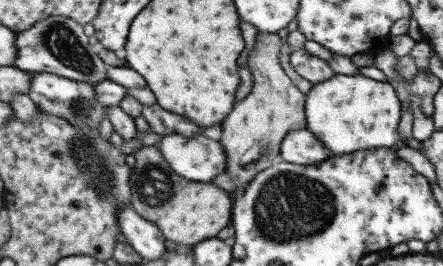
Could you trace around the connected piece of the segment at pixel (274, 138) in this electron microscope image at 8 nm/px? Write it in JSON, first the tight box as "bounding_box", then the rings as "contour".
{"bounding_box":[220,32,305,189],"contour":[[[258,32],[255,46],[247,59],[253,76],[251,93],[233,107],[233,111],[222,122],[220,142],[227,157],[226,174],[235,176],[237,189],[244,187],[261,171],[272,167],[280,160],[283,138],[295,129],[305,128],[305,94],[293,83],[282,68],[280,51],[282,39],[277,34]]]}

